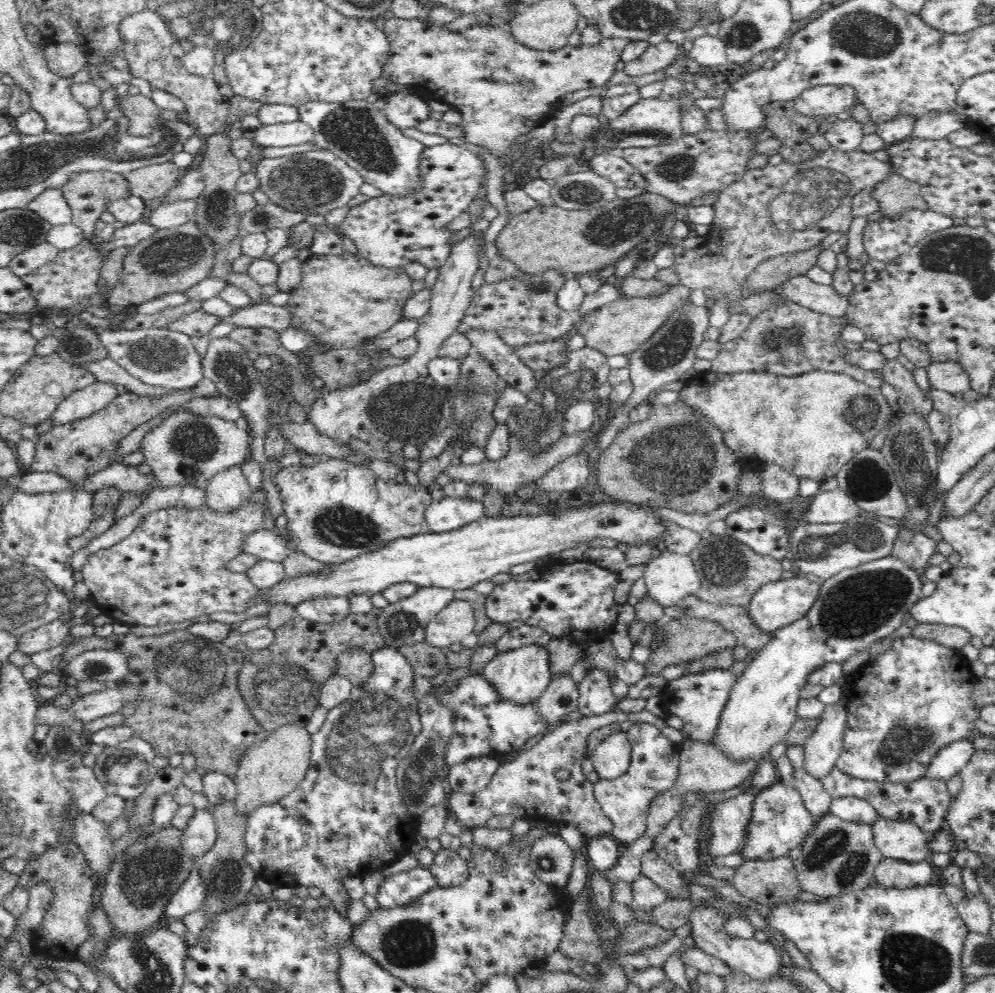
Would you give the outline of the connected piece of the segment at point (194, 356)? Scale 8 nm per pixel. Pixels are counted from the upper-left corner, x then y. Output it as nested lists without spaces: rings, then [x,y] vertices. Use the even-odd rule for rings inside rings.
[[[168,325],[135,329],[104,328],[98,330],[97,337],[109,358],[142,382],[180,390],[190,388],[203,379],[202,358],[192,337],[170,330]]]

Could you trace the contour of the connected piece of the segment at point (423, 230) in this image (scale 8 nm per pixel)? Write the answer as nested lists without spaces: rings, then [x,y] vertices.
[[[448,142],[426,147],[420,160],[423,186],[417,194],[406,198],[393,197],[391,194],[370,198],[351,208],[340,226],[329,226],[341,239],[346,237],[353,241],[358,254],[368,258],[375,266],[404,267],[408,262],[422,262],[426,267],[438,270],[454,248],[452,241],[455,232],[448,230],[447,225],[470,206],[469,202],[473,200],[486,172],[474,152]]]

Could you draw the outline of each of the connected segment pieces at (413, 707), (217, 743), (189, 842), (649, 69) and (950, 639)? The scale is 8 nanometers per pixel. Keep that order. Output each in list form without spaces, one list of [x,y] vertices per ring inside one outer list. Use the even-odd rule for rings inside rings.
[[[386,647],[380,650],[376,650],[372,653],[373,660],[373,671],[367,678],[365,685],[361,687],[353,686],[348,700],[330,708],[322,728],[312,734],[312,746],[311,746],[311,760],[309,761],[308,772],[304,776],[304,779],[300,781],[300,784],[289,792],[287,795],[282,797],[273,803],[264,803],[263,805],[257,806],[247,816],[247,830],[245,833],[245,846],[246,846],[246,861],[255,870],[257,878],[264,878],[270,882],[274,887],[277,886],[316,886],[322,890],[322,894],[326,898],[330,898],[331,906],[336,909],[336,912],[342,918],[348,918],[348,910],[350,910],[350,895],[346,888],[342,886],[340,880],[348,876],[363,877],[371,872],[378,872],[390,864],[394,863],[404,854],[406,854],[410,846],[415,843],[416,840],[416,816],[409,816],[407,814],[406,807],[401,803],[399,797],[399,790],[396,786],[396,768],[400,764],[400,760],[405,758],[410,751],[410,747],[413,746],[415,739],[421,732],[421,721],[418,709],[418,702],[420,694],[414,690],[414,669],[410,665],[410,661],[406,659],[406,656],[400,654],[397,651],[397,647]]]
[[[210,621],[210,622],[199,622],[198,624],[192,625],[186,630],[170,631],[159,636],[136,636],[136,634],[120,634],[117,635],[112,633],[107,637],[99,637],[95,634],[90,637],[80,637],[78,640],[68,645],[66,651],[62,654],[62,660],[70,662],[74,657],[79,654],[90,650],[116,650],[120,654],[124,654],[127,660],[127,673],[124,674],[119,681],[112,682],[111,686],[116,687],[132,687],[136,690],[138,698],[136,702],[126,704],[124,708],[121,708],[122,714],[125,717],[125,725],[130,726],[133,729],[133,736],[142,738],[145,742],[148,742],[153,748],[155,755],[163,757],[172,757],[175,754],[191,755],[196,758],[196,769],[195,772],[199,773],[202,777],[208,772],[217,771],[226,774],[230,779],[236,779],[236,774],[239,768],[240,760],[242,756],[248,751],[248,747],[262,742],[268,738],[269,733],[259,724],[259,721],[255,718],[255,715],[251,712],[251,708],[246,703],[246,698],[241,694],[238,678],[240,669],[243,667],[244,652],[236,651],[236,648],[226,647],[223,639],[228,638],[230,631],[233,631],[235,626],[225,625],[224,622]]]
[[[198,809],[183,831],[181,844],[193,858],[206,854],[212,846],[215,846],[217,837],[218,828],[215,826],[211,809]]]
[[[667,39],[653,41],[646,52],[640,58],[625,62],[624,74],[628,76],[644,76],[663,70],[668,65],[674,63],[676,58],[683,55],[683,50],[676,43]]]
[[[918,623],[911,632],[916,638],[928,639],[940,643],[942,646],[961,649],[972,640],[972,633],[961,626],[946,626],[940,623]]]

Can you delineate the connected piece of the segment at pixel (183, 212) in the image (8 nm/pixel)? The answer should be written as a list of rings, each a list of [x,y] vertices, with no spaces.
[[[197,199],[164,202],[146,218],[146,221],[156,231],[182,226],[193,221],[196,208]]]

